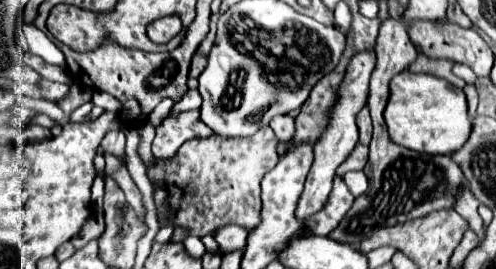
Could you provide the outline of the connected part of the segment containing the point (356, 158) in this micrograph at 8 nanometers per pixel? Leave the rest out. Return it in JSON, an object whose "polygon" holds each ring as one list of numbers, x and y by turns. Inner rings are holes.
{"polygon":[[368,146,365,152,359,152,359,150,357,150,357,152,353,152,353,154,349,156,349,160,347,160,347,162,343,162,343,166,339,166,337,174,345,174,345,172,349,172,349,170,363,170,368,161,368,154]]}

